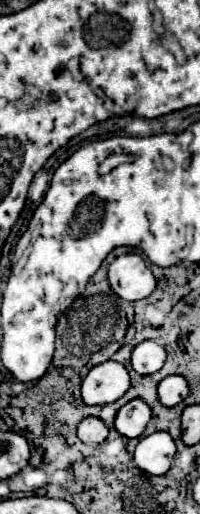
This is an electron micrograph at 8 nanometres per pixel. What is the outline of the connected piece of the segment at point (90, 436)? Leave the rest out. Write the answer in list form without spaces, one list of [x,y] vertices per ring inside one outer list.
[[[85,417],[77,427],[77,437],[83,443],[103,443],[107,435],[109,435],[109,429],[97,417]]]

